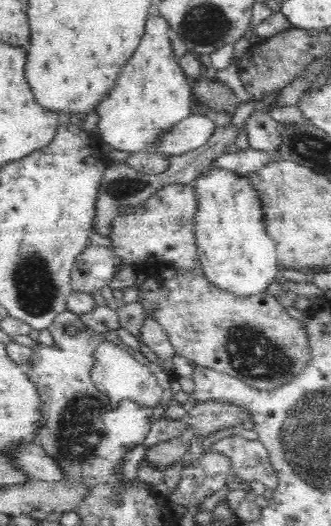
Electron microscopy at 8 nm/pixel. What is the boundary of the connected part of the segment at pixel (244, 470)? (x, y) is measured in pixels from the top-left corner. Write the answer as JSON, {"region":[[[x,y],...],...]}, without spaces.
{"region":[[[233,434],[213,443],[209,451],[229,458],[231,474],[243,485],[258,481],[265,489],[277,489],[278,477],[273,469],[269,450],[259,438],[249,440]]]}

